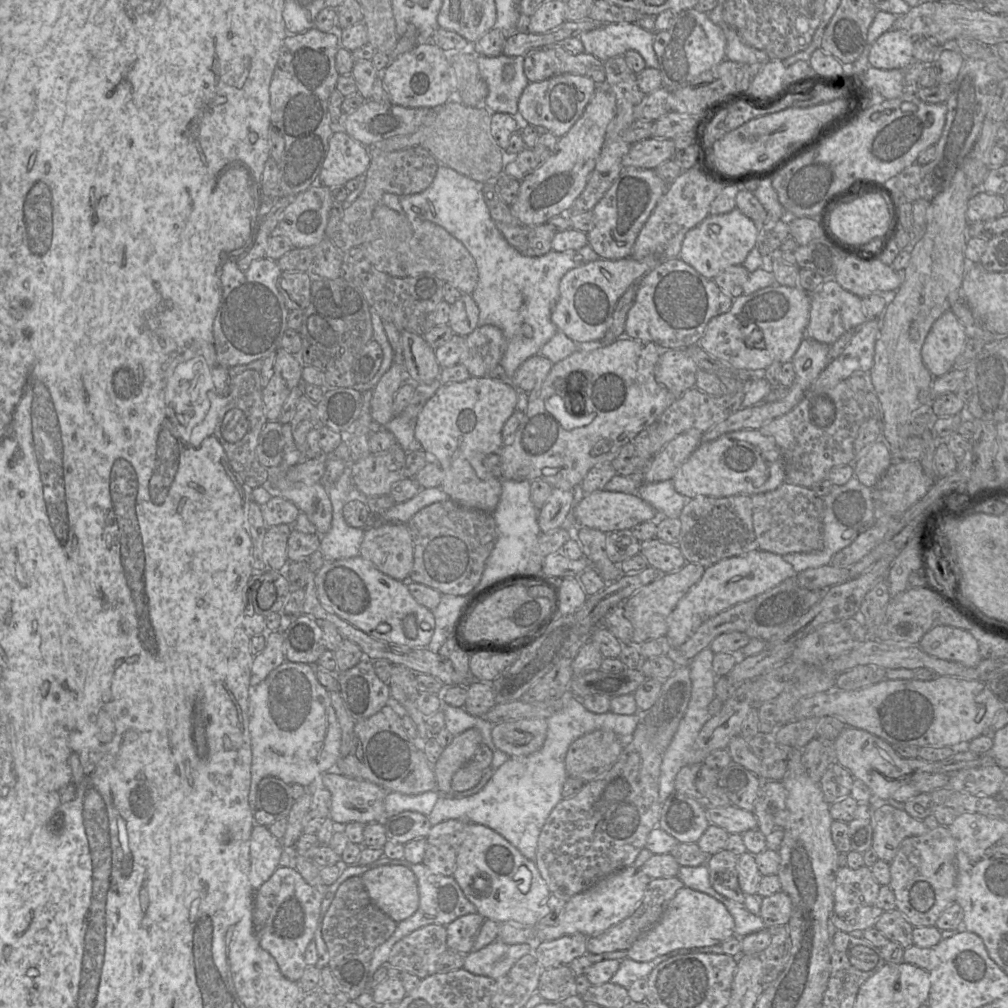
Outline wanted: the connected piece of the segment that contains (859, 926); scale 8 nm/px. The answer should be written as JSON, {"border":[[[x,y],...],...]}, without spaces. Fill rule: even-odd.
{"border":[[[848,866],[840,867],[835,878],[832,912],[832,923],[835,929],[850,933],[855,930],[866,930],[874,927],[884,912],[877,900],[880,887],[873,877],[870,867],[863,866],[855,870]]]}

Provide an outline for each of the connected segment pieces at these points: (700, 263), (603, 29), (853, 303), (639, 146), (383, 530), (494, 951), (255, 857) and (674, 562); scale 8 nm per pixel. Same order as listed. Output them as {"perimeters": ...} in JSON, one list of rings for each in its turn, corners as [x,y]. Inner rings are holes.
{"perimeters":[[[[737,208],[725,214],[708,215],[686,233],[678,258],[705,278],[714,279],[728,267],[742,265],[748,253],[756,246],[758,232],[759,225]]],[[[629,22],[601,24],[579,36],[584,52],[602,62],[612,57],[623,56],[628,50],[635,50],[645,60],[646,67],[659,69],[658,58],[653,48],[654,37],[653,31]]],[[[826,279],[813,293],[810,293],[809,320],[806,337],[832,345],[845,332],[861,326],[868,318],[864,313],[861,298],[842,288],[834,279]]],[[[647,138],[630,146],[629,152],[623,157],[623,167],[633,166],[643,169],[655,169],[661,163],[670,160],[676,152],[672,139]]],[[[388,522],[366,528],[360,556],[370,561],[380,572],[399,581],[409,581],[414,562],[414,547],[407,524]]],[[[495,940],[478,951],[465,955],[463,968],[480,976],[499,979],[524,955],[533,953],[533,943],[505,944]]],[[[254,825],[250,839],[249,873],[253,891],[257,891],[273,875],[283,851],[281,840],[274,837],[268,827]]],[[[656,537],[641,542],[640,553],[645,557],[648,565],[661,574],[676,572],[686,564],[678,545],[662,542]]]]}

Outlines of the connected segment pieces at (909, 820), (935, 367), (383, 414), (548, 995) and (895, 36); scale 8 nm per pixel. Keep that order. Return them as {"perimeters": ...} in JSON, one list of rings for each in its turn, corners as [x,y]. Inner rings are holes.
{"perimeters":[[[[872,800],[873,839],[871,848],[878,859],[891,863],[900,843],[908,838],[926,833],[929,829],[920,820],[911,817],[883,800]]],[[[948,310],[932,325],[921,350],[922,360],[934,378],[952,370],[968,337],[956,315]]],[[[402,362],[391,364],[373,389],[371,417],[376,426],[385,426],[393,417],[393,400],[401,385],[408,381],[406,368]]],[[[568,965],[544,969],[537,993],[547,1002],[556,1002],[576,994],[576,976]]],[[[890,29],[878,37],[869,52],[869,63],[878,69],[905,70],[913,58],[914,38],[908,33]]]]}

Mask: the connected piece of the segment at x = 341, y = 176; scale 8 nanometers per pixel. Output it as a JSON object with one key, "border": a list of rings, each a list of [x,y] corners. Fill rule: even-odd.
{"border":[[[344,131],[335,132],[329,139],[329,149],[318,176],[320,185],[328,188],[343,186],[349,180],[364,175],[370,163],[370,149]]]}

